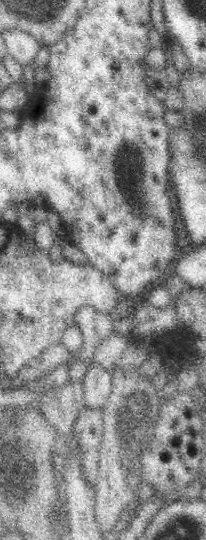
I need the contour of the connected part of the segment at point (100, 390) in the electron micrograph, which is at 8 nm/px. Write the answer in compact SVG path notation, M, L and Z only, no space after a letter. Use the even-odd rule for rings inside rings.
M91 362L91 365L91 369L81 382L84 386L86 406L99 409L103 414L110 399L112 376L109 369L103 369L94 362Z

